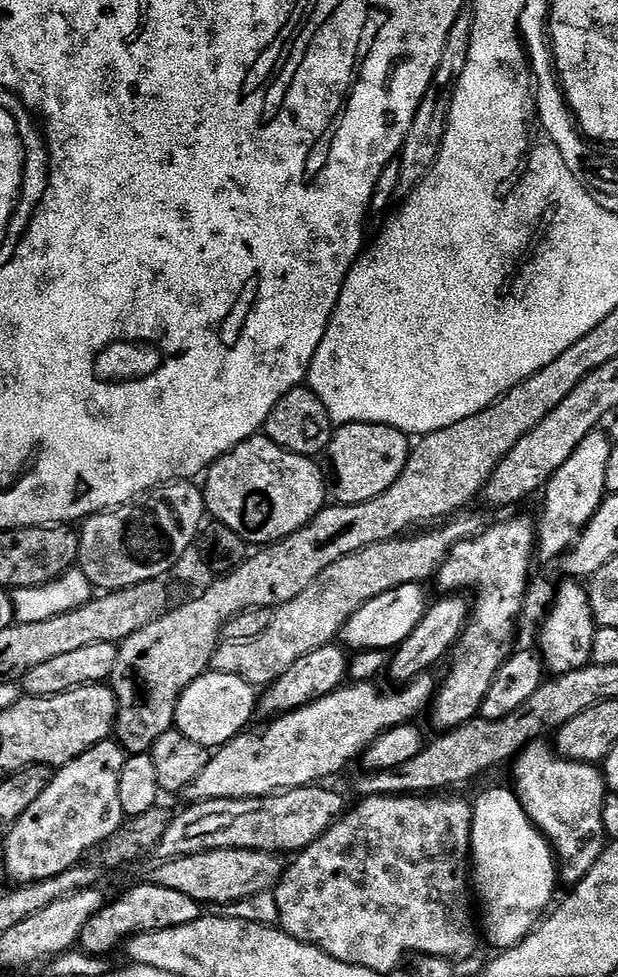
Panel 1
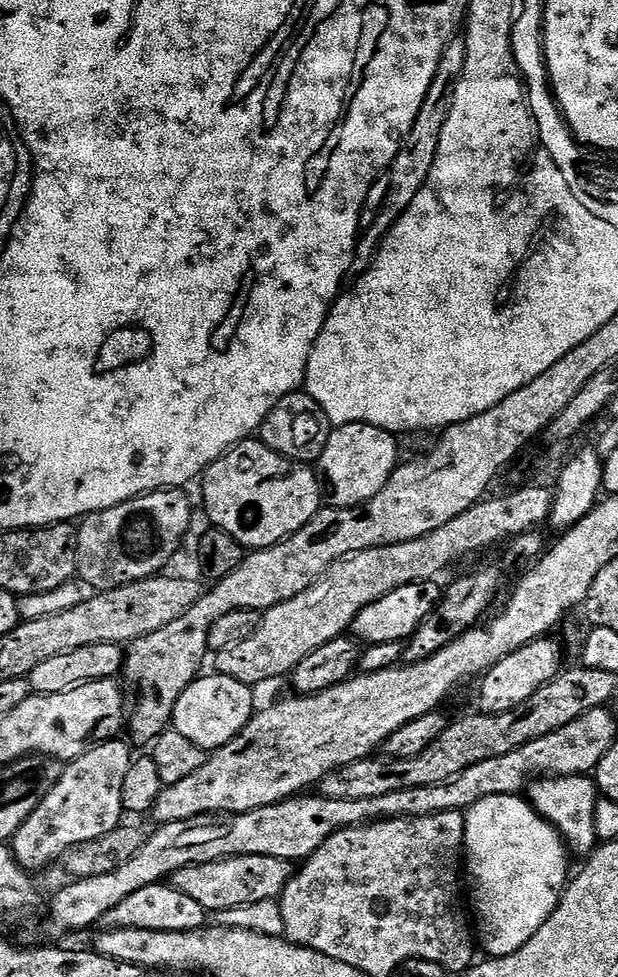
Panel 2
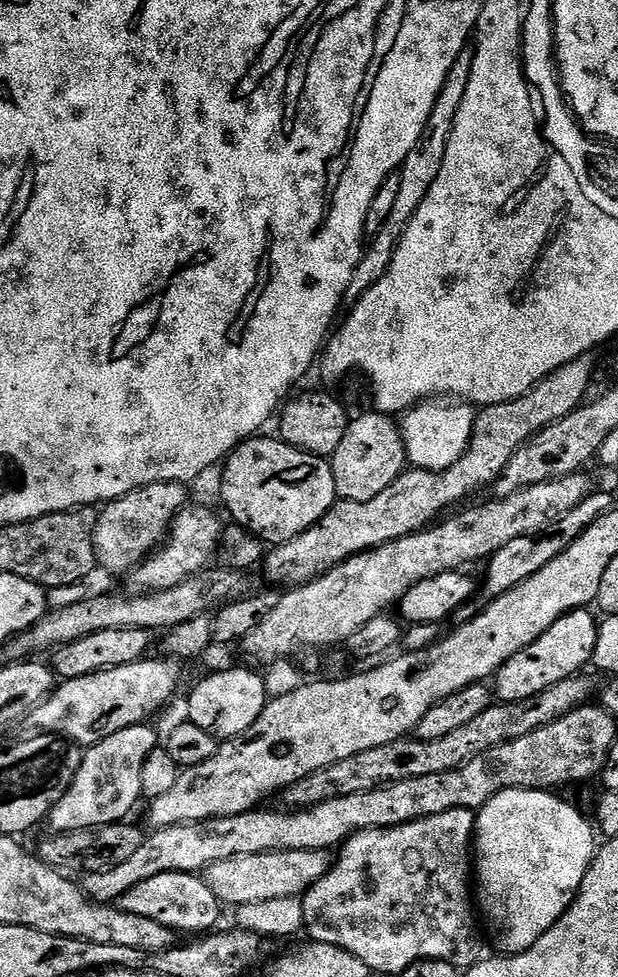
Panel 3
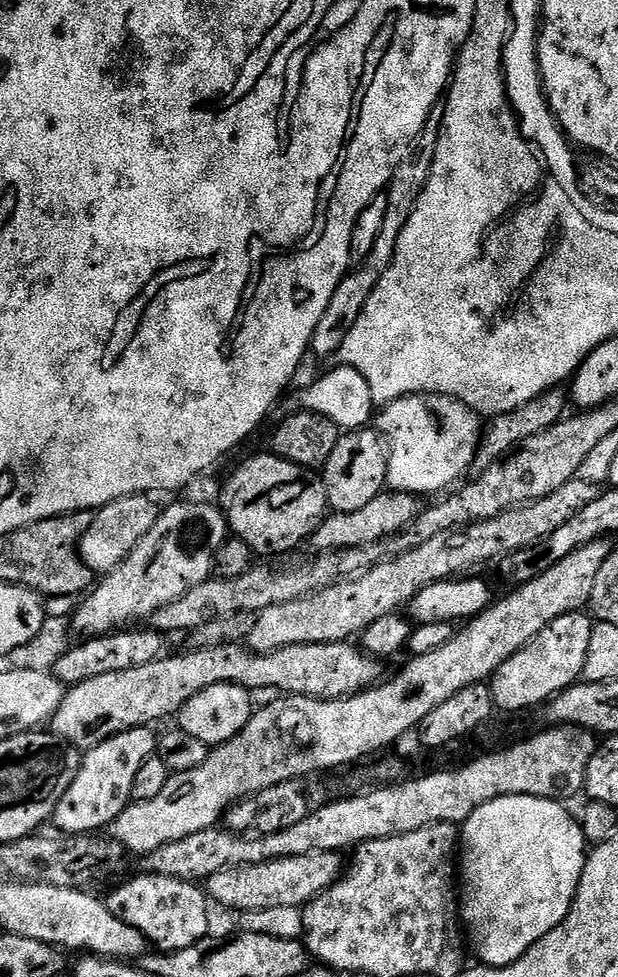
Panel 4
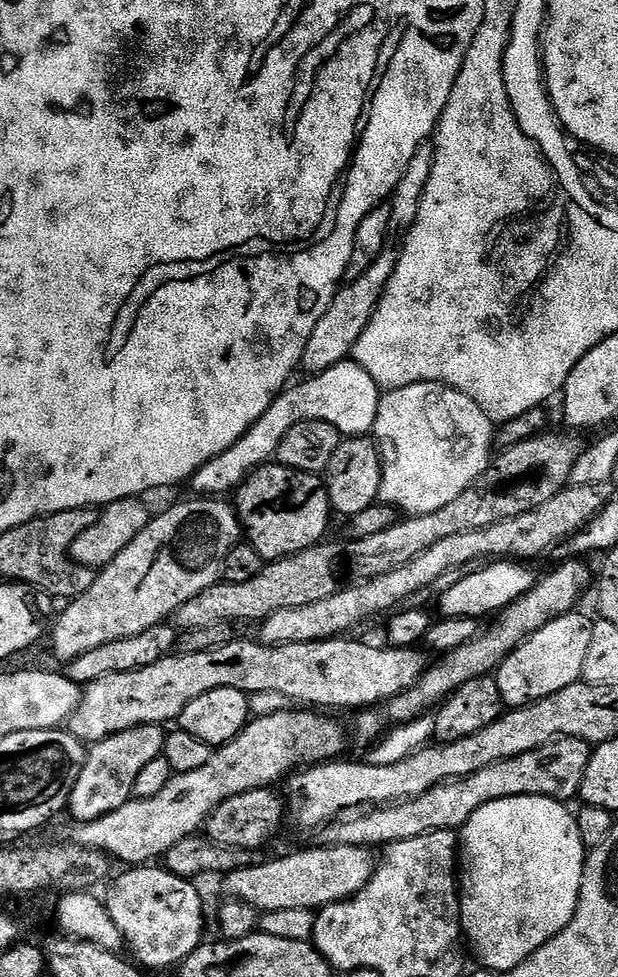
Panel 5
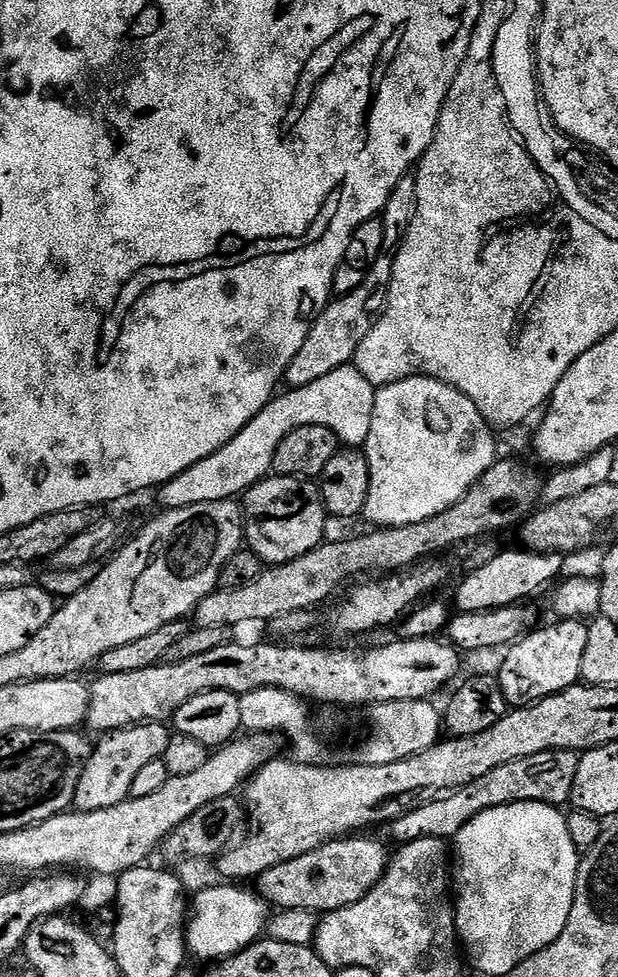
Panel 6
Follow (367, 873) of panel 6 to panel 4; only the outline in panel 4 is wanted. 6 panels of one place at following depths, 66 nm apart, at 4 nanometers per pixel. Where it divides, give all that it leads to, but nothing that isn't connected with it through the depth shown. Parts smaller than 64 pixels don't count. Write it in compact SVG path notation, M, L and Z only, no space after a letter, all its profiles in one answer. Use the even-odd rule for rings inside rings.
M335 852L283 856L277 860L222 870L206 882L206 892L215 903L217 900L224 908L237 908L236 912L240 914L282 906L300 908L308 905L314 897L321 896L330 885L336 883L345 868L345 857Z

